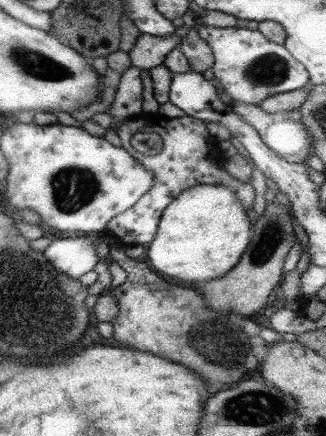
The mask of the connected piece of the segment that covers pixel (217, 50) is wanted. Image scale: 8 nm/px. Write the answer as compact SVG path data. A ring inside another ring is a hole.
M200 25L196 32L211 48L213 83L220 91L225 91L231 101L258 106L265 96L301 89L309 81L307 70L291 57L283 44L265 39L257 30Z

